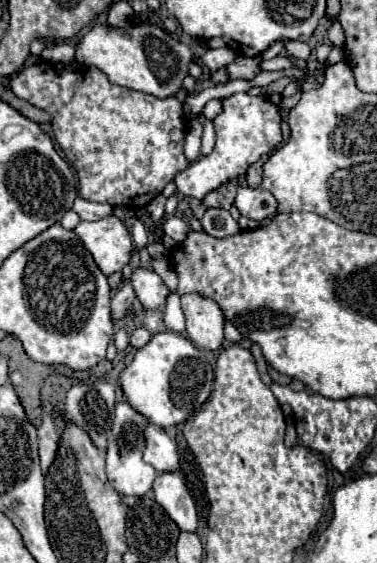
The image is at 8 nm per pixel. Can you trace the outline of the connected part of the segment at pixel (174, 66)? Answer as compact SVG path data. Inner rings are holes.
M95 25L77 43L77 63L85 67L97 67L115 85L149 93L157 99L175 97L183 89L183 79L189 75L189 63L193 51L173 39L167 31L155 25L129 25L123 29L109 29L107 25Z

